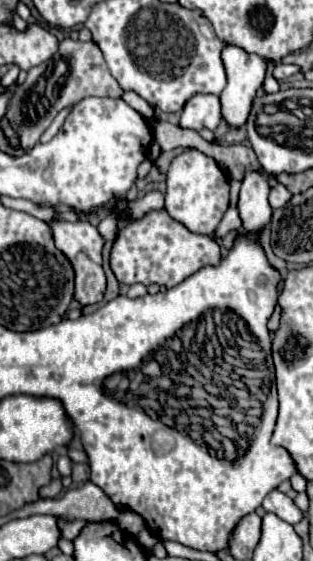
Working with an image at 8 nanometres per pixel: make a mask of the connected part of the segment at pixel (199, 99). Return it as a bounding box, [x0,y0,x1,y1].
[180,95,222,129]

